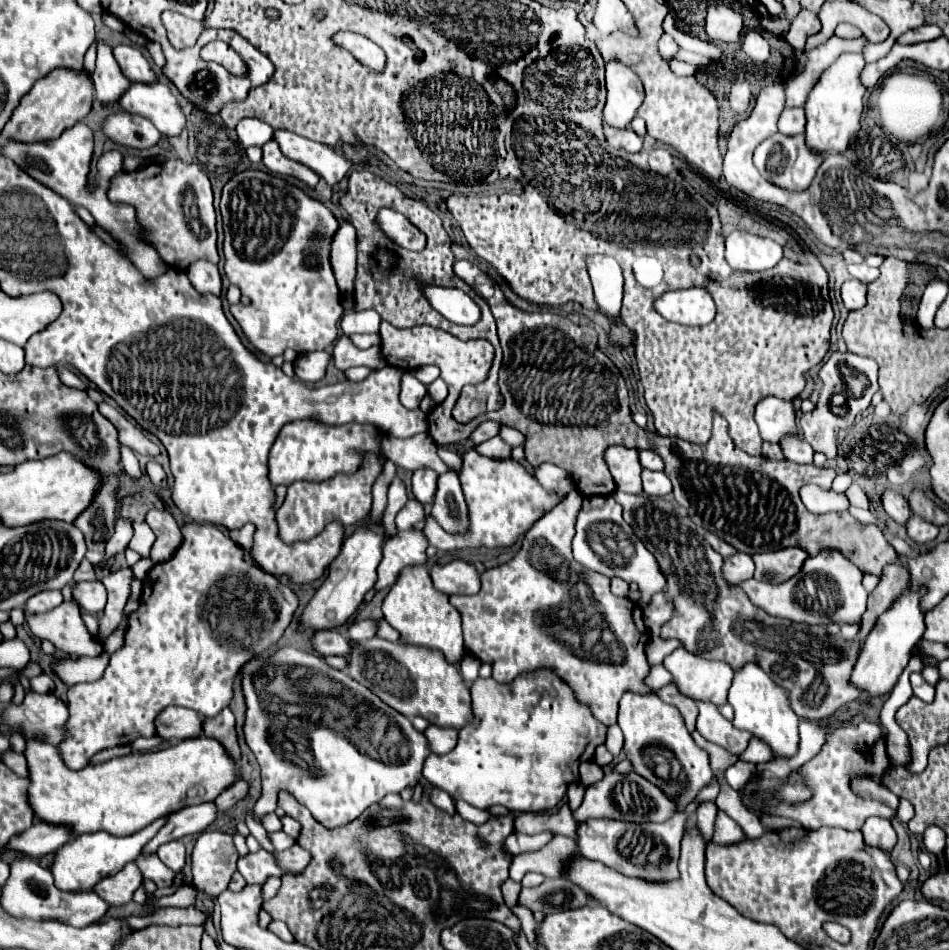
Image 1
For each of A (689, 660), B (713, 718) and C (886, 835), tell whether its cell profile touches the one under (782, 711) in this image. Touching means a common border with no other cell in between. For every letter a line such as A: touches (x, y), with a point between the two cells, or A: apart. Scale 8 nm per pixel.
A: touches (729, 687)
B: touches (741, 729)
C: apart

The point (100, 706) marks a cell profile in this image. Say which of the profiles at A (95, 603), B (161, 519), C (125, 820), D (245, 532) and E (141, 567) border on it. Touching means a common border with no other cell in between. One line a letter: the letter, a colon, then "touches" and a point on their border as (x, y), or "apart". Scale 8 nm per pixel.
A: apart
B: touches (175, 550)
C: touches (67, 764)
D: touches (235, 541)
E: touches (147, 572)

